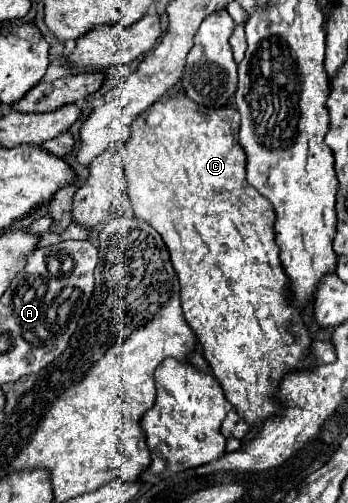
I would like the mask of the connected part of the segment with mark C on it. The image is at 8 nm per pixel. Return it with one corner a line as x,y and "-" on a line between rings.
182,93
172,94
163,97
160,102
156,102
154,106
150,106
144,114
140,114
140,118
134,120
132,124
132,136
130,140
124,144
120,158
124,164
124,174
128,178
128,194
132,200
132,210
138,218
146,220
152,228
156,228
156,232
162,236
168,252
170,252
170,260
174,264
174,270
178,274
178,282
180,282
180,302
182,302
182,310
186,316
188,326
194,330
196,340
202,348
204,360
210,366
210,372
214,374
214,378
220,382
228,402
232,404
234,410
244,414
244,420
254,426
260,428
262,420
268,418
268,414
276,414
276,402
272,402
272,398
276,398
276,390
280,390
280,382
284,378
284,374
290,374
298,368
312,368
316,366
316,358
310,352
312,346
312,338
310,332
302,320
302,310
296,310
296,306
292,306
292,302
288,302
286,294
288,294
288,276
284,274
284,268
280,266
280,258
278,258
278,246
274,242
274,210
272,204
260,196
254,188
248,186
246,178
244,178
244,166
246,166
246,154
239,144
239,128
240,114
237,110
224,106
220,108
208,108
196,104
187,95

